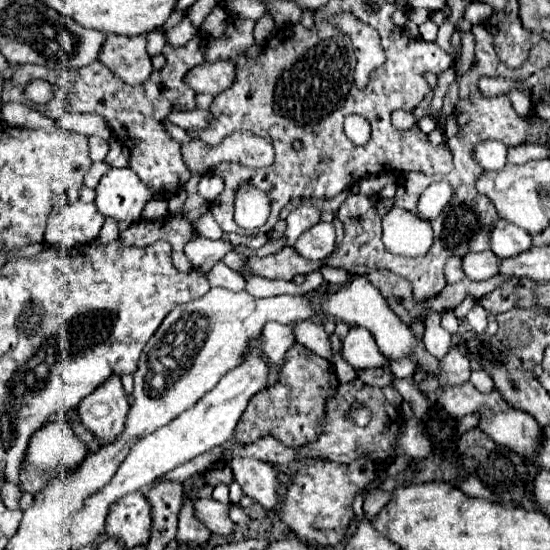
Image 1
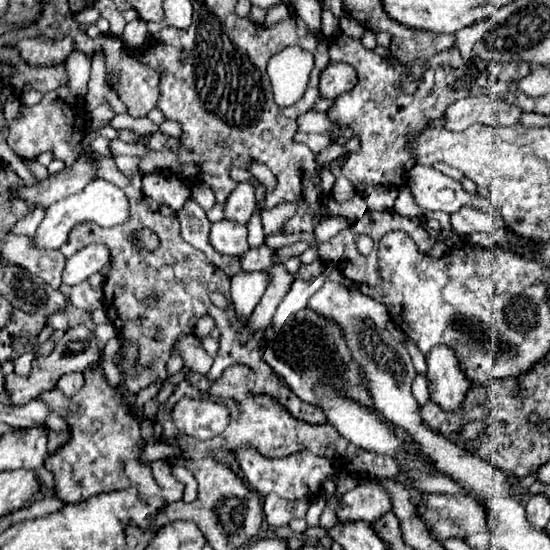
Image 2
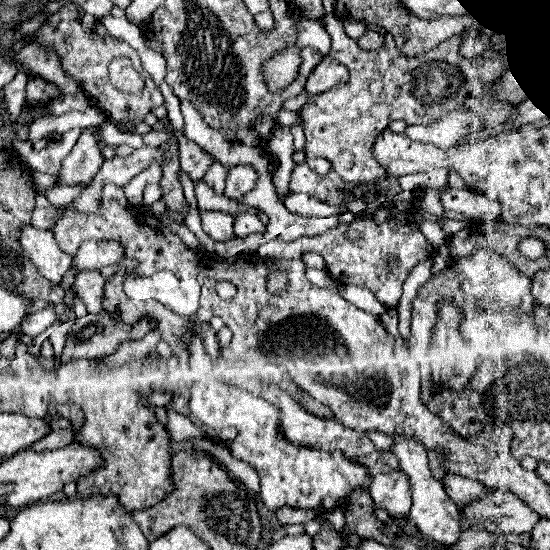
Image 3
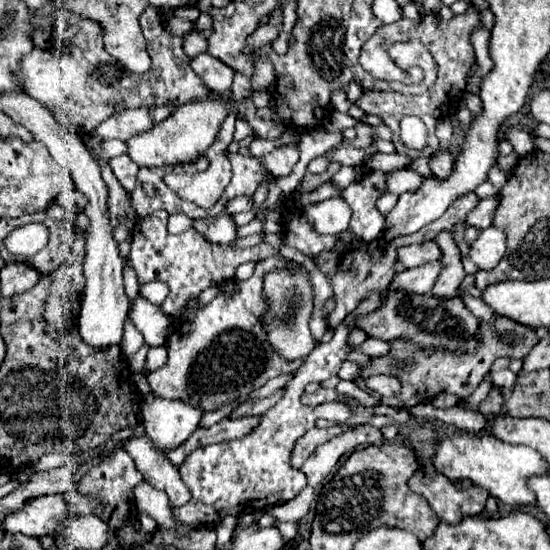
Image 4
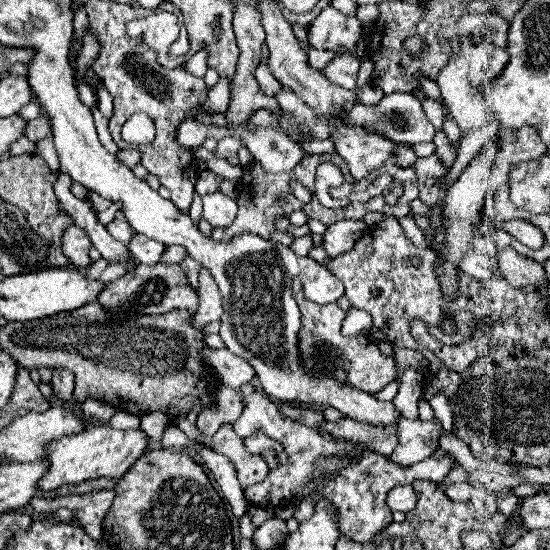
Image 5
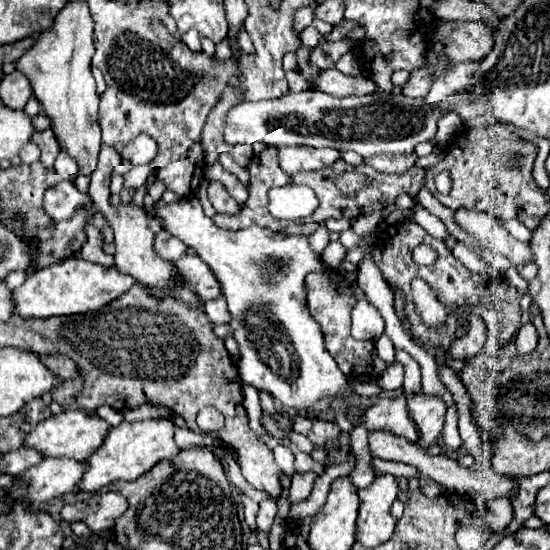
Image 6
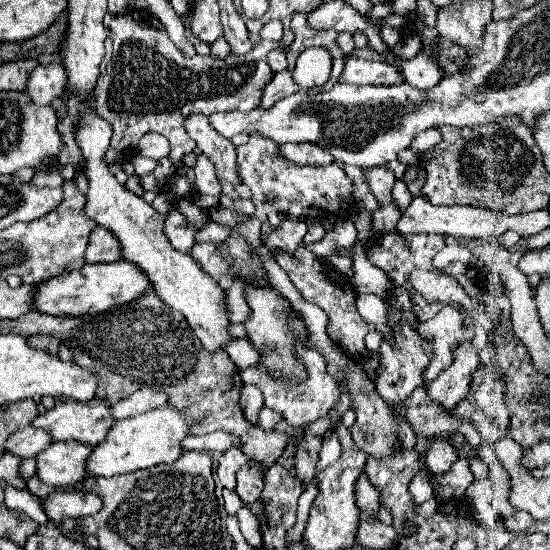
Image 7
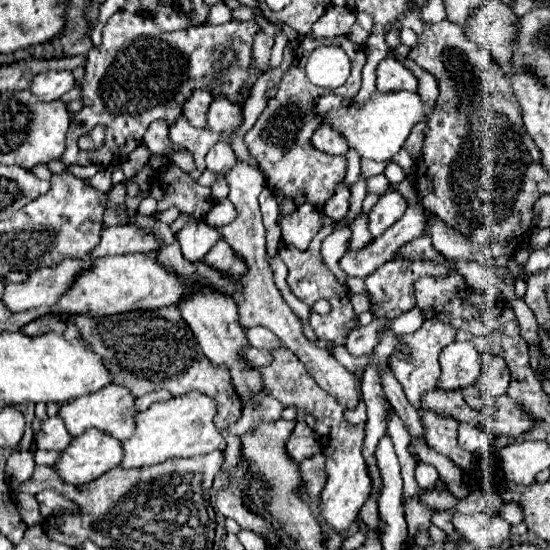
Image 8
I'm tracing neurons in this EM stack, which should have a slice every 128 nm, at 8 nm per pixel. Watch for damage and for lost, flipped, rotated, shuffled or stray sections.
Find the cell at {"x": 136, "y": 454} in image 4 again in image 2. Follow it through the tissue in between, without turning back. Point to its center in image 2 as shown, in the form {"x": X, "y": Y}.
{"x": 371, "y": 501}

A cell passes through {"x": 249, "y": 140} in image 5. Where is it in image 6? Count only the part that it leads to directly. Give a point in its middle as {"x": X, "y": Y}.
{"x": 293, "y": 158}

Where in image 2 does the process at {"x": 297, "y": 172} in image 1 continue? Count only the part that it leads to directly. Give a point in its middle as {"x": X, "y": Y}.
{"x": 222, "y": 94}

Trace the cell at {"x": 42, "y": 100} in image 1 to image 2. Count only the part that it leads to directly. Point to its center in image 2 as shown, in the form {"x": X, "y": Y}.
{"x": 542, "y": 81}

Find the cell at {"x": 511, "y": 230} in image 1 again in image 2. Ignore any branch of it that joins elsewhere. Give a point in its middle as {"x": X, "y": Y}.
{"x": 60, "y": 217}

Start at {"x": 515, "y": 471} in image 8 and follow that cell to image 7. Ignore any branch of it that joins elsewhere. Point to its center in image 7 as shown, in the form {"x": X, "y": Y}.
{"x": 542, "y": 455}

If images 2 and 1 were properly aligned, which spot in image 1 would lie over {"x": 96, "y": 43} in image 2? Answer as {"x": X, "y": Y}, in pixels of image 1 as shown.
{"x": 448, "y": 37}

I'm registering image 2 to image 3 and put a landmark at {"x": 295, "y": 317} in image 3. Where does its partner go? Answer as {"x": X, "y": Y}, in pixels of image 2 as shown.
{"x": 299, "y": 314}

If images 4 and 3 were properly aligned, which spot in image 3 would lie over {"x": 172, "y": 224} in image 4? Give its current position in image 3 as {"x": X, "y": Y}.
{"x": 379, "y": 222}

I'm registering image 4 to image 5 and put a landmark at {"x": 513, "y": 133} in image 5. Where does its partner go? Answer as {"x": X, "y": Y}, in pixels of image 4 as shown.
{"x": 38, "y": 127}

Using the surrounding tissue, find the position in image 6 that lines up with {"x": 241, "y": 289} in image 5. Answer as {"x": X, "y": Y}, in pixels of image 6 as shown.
{"x": 249, "y": 287}

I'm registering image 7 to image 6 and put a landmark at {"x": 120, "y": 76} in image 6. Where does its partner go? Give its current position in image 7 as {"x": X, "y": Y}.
{"x": 126, "y": 83}

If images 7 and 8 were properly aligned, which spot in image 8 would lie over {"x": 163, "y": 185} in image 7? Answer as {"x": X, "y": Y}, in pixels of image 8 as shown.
{"x": 166, "y": 189}

